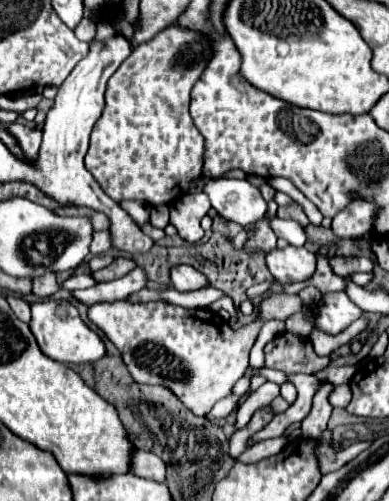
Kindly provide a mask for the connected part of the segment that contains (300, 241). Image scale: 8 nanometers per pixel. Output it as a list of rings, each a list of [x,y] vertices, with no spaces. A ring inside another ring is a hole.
[[[270,219],[270,227],[276,233],[276,237],[284,237],[290,245],[294,247],[302,247],[306,243],[306,235],[304,235],[304,227],[298,225],[296,221],[290,219]]]

